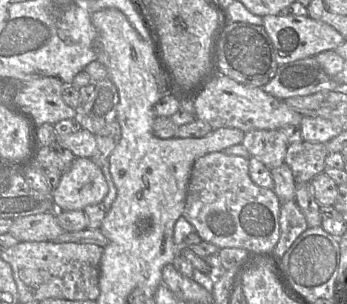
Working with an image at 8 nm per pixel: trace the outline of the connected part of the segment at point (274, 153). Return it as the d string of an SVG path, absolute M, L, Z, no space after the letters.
M253 130L246 132L242 141L251 157L257 158L269 170L285 163L288 143L279 130Z

